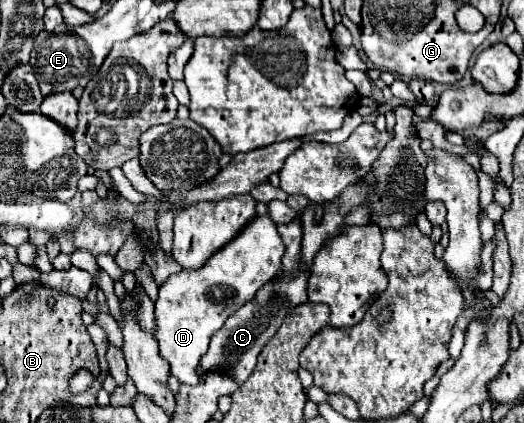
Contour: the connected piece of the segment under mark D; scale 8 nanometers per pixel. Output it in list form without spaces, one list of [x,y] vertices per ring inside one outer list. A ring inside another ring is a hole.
[[[254,216],[254,220],[252,222],[248,222],[240,232],[238,232],[238,238],[234,236],[230,242],[226,242],[218,252],[214,252],[208,260],[206,260],[206,264],[202,266],[202,268],[198,268],[198,270],[180,270],[178,274],[174,274],[174,276],[170,276],[162,286],[160,286],[160,290],[158,290],[158,298],[156,298],[156,302],[154,302],[154,306],[156,306],[156,310],[154,310],[154,322],[156,322],[156,328],[154,328],[154,338],[158,340],[158,344],[160,344],[160,356],[170,364],[170,374],[172,376],[176,376],[180,382],[186,382],[186,384],[194,384],[194,382],[198,382],[198,374],[196,374],[196,368],[198,368],[198,364],[200,364],[200,358],[206,354],[206,350],[208,350],[208,344],[210,344],[210,338],[212,338],[212,334],[226,322],[226,318],[230,316],[230,314],[234,314],[240,306],[244,306],[246,302],[250,302],[254,296],[256,296],[256,292],[282,268],[282,262],[280,262],[280,258],[282,258],[282,254],[284,254],[284,244],[282,244],[282,240],[280,240],[280,234],[278,234],[278,230],[276,230],[276,224],[268,218],[268,216]]]

